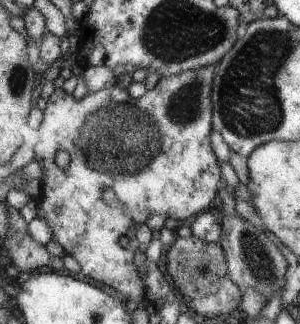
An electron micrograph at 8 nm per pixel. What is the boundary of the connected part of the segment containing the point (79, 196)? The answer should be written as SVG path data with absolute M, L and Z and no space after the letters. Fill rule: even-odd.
M215 65L161 76L155 87L147 90L140 99L130 97L129 92L120 89L117 83L97 93L88 93L79 101L72 93L65 93L59 88L48 98L43 110L43 120L38 129L39 141L34 149L34 159L43 169L37 215L51 227L52 239L79 263L83 275L109 285L115 293L121 293L134 305L146 297L145 281L138 275L133 262L139 245L135 227L145 223L153 213L159 213L166 219L187 221L199 211L205 211L211 201L217 199L221 167L211 149L213 127L209 95L212 92L213 69ZM59 151L69 153L67 169L55 164L55 155ZM105 189L114 191L117 199L103 199ZM122 237L128 239L126 246L120 243Z

